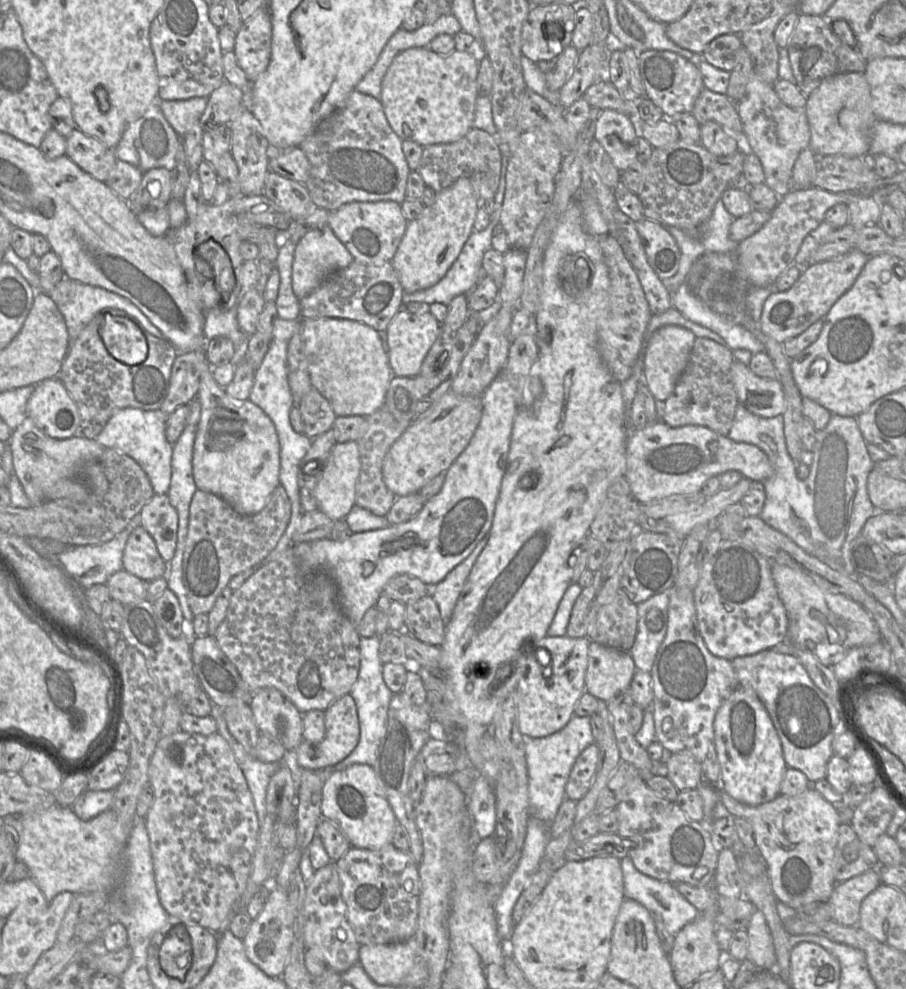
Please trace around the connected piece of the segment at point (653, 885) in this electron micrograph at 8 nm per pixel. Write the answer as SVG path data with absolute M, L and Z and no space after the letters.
M630 857L620 859L623 874L623 892L627 899L642 904L651 914L659 916L666 930L675 936L686 924L695 920L700 912L683 897L674 884L651 878L636 869Z

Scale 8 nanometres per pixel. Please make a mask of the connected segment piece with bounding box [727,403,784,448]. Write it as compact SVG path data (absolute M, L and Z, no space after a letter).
M742 404L737 405L733 425L727 435L735 442L749 443L760 448L762 435L780 438L784 433L784 420L782 415L772 418L757 416L747 410Z

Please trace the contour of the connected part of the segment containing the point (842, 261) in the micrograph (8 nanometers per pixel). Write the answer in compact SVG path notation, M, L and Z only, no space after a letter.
M852 250L833 260L807 265L791 288L772 292L764 302L759 331L779 343L800 335L813 323L823 319L835 302L856 281L869 257L859 250Z

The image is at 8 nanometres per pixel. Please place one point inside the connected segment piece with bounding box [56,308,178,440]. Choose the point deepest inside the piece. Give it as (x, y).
(99, 384)

